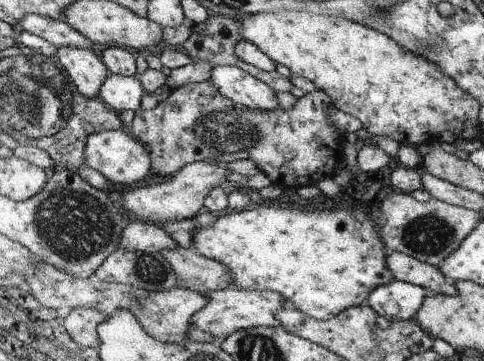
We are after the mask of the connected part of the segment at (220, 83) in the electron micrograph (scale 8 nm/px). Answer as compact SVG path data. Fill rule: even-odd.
M215 65L210 80L213 85L237 105L260 111L278 111L276 91L237 66Z

